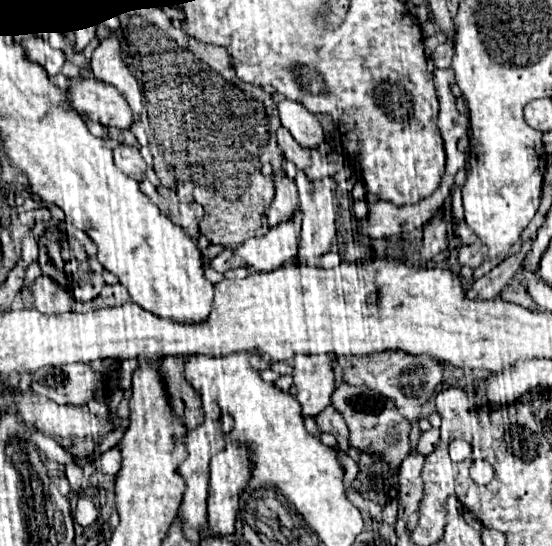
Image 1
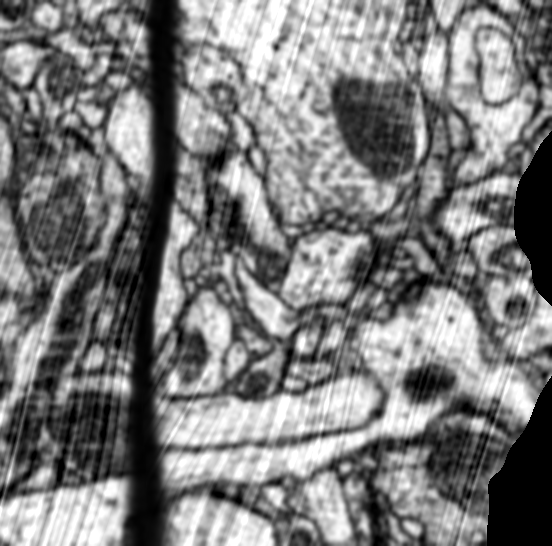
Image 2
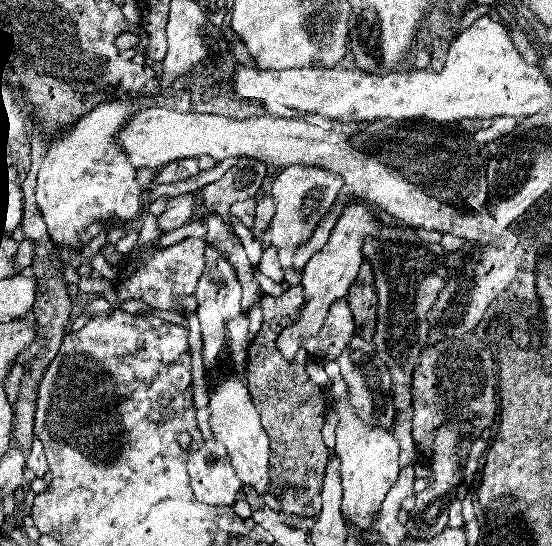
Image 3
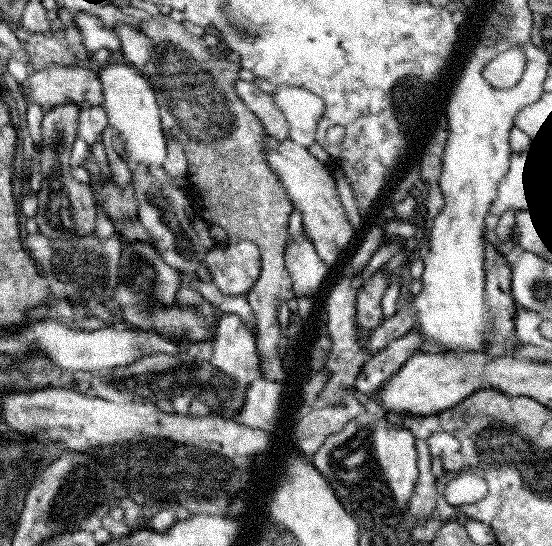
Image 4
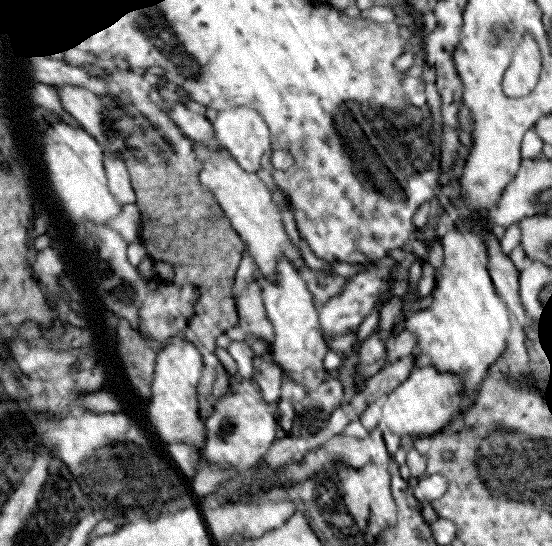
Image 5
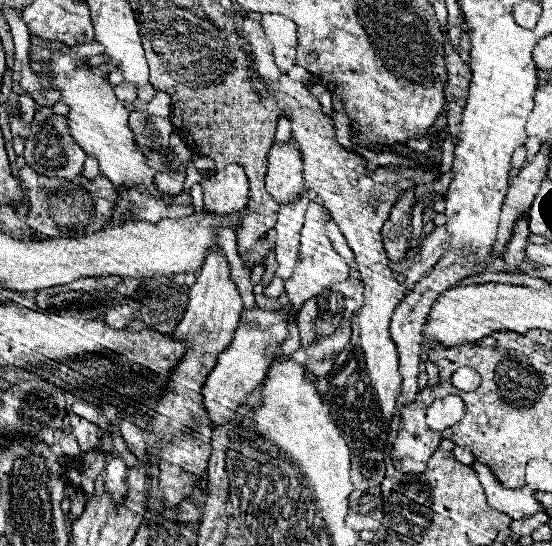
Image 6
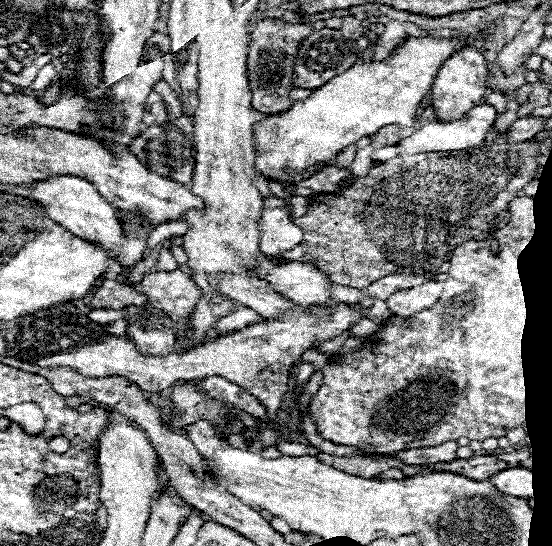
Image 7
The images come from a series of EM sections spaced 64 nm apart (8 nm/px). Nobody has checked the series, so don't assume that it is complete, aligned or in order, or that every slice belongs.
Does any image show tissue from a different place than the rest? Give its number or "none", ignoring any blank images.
none

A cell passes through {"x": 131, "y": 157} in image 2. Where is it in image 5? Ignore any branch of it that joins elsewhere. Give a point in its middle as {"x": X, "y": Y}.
{"x": 76, "y": 191}

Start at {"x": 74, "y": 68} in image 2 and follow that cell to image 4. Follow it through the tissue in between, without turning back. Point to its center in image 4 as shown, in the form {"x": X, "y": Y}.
{"x": 67, "y": 206}

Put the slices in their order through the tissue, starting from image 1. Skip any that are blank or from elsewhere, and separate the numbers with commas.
1, 7, 6, 4, 5, 3, 2

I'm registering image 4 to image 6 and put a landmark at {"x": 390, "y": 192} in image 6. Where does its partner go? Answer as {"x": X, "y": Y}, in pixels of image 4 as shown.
{"x": 368, "y": 254}

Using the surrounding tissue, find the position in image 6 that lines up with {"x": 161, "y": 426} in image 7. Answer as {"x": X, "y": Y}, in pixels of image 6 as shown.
{"x": 439, "y": 282}

